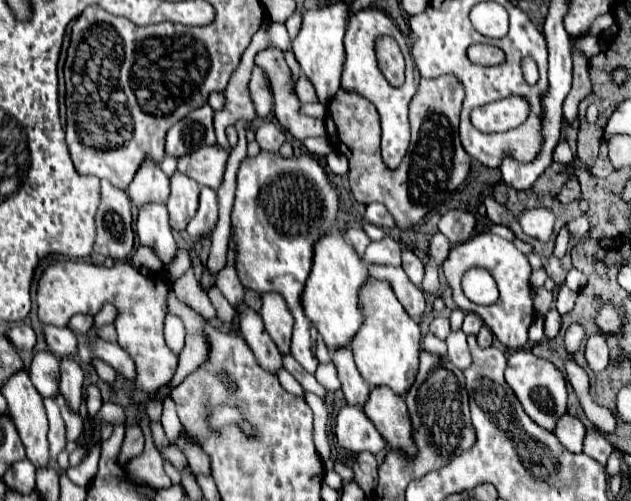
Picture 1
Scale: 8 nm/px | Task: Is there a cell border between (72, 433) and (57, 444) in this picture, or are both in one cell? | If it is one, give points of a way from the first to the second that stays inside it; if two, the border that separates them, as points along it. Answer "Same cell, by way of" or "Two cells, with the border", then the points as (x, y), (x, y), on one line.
Two cells, with the border (55, 399), (56, 404), (58, 404), (58, 406), (60, 407), (60, 412), (65, 422), (65, 435), (67, 438), (67, 443)

